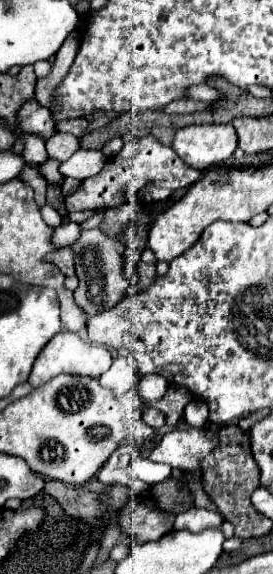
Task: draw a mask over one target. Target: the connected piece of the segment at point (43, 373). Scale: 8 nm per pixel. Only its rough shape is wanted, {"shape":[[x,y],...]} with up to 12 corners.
{"shape":[[59,332],[35,360],[33,388],[59,374],[99,378],[107,346]]}

